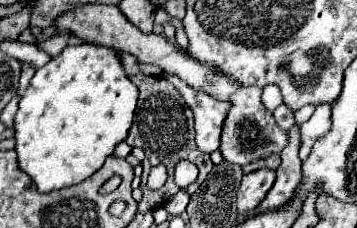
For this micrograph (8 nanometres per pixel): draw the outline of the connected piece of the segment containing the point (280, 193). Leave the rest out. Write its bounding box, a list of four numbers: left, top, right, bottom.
[256,124,302,212]

